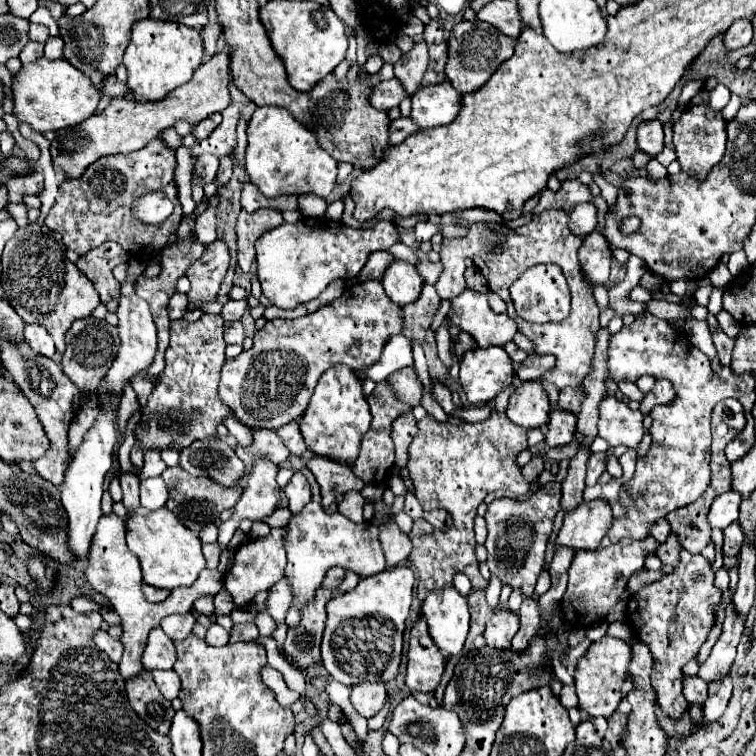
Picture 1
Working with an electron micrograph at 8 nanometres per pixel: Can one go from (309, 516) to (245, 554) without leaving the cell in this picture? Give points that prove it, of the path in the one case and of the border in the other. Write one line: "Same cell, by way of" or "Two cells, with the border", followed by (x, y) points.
Two cells, with the border (283, 528), (282, 539), (286, 558), (285, 578)

